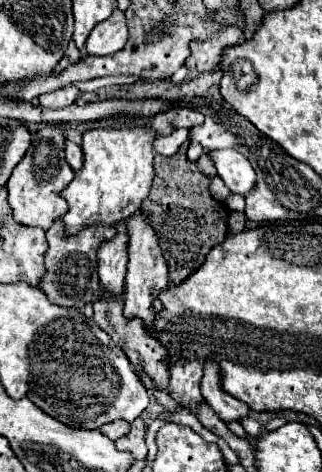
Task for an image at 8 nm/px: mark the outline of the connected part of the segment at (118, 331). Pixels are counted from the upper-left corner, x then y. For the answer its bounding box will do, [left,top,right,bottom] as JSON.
[93,296,169,392]

